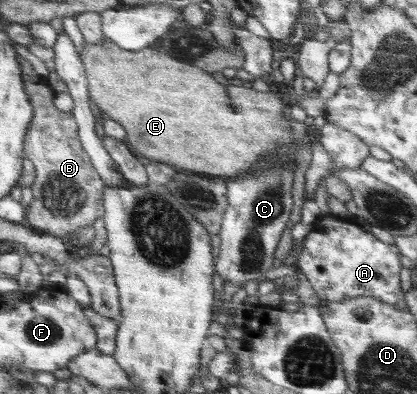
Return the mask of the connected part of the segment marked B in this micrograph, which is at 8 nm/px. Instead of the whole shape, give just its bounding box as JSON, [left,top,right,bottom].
[19,55,106,248]

